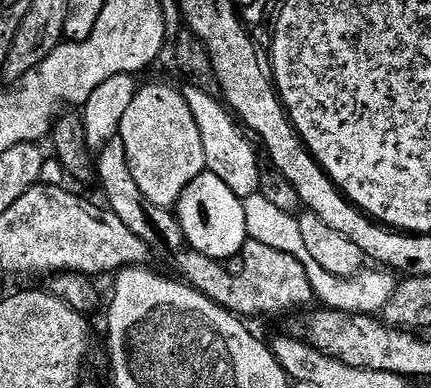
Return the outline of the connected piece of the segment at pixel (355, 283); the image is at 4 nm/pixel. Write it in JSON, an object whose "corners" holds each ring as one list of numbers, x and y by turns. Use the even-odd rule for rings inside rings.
{"corners":[[260,193,244,198,243,207,245,208,245,228,248,239,254,244,266,244,269,248,277,248,277,252,285,252,293,256,293,260,301,260,301,268,305,268,305,276,309,276,309,284,313,288,316,299,326,309,340,310,346,314,382,315,384,308,389,304,389,296,393,296,397,285,394,273,371,268,375,270,369,271,368,269,354,278,333,276,333,272,325,272,325,268,321,268,321,264,317,264,317,260,313,260,312,254,305,249,296,215,281,212,281,208,276,208]]}

